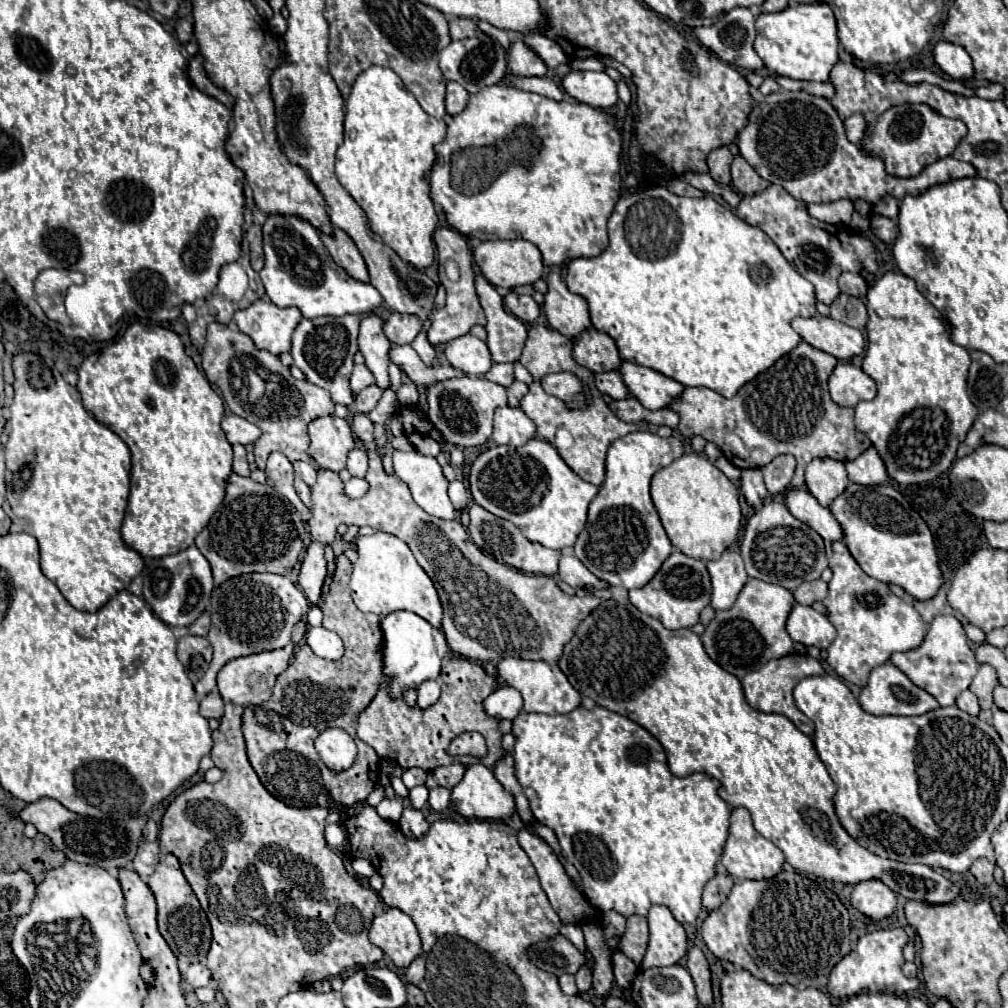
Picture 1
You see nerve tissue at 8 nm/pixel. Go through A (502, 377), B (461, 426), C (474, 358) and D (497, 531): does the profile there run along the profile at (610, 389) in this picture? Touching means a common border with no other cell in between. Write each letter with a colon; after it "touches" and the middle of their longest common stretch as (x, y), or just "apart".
A: apart
B: apart
C: apart
D: apart

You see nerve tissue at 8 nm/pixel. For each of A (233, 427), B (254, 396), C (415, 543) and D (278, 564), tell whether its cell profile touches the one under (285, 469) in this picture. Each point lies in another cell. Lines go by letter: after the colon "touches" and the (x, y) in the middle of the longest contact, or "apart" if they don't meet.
A: apart
B: touches (280, 453)
C: touches (310, 515)
D: touches (287, 500)

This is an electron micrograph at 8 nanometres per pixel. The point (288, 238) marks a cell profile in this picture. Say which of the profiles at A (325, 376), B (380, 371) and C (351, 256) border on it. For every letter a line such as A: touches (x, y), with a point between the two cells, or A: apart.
A: touches (332, 316)
B: touches (369, 314)
C: touches (337, 264)

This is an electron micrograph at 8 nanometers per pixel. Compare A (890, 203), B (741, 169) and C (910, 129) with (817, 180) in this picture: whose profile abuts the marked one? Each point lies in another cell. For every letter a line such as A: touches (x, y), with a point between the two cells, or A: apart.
A: touches (885, 195)
B: touches (754, 169)
C: touches (893, 174)

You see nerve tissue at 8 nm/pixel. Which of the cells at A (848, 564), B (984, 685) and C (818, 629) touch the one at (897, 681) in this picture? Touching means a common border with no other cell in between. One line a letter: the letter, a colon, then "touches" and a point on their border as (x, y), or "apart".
A: touches (870, 672)
B: apart
C: apart

